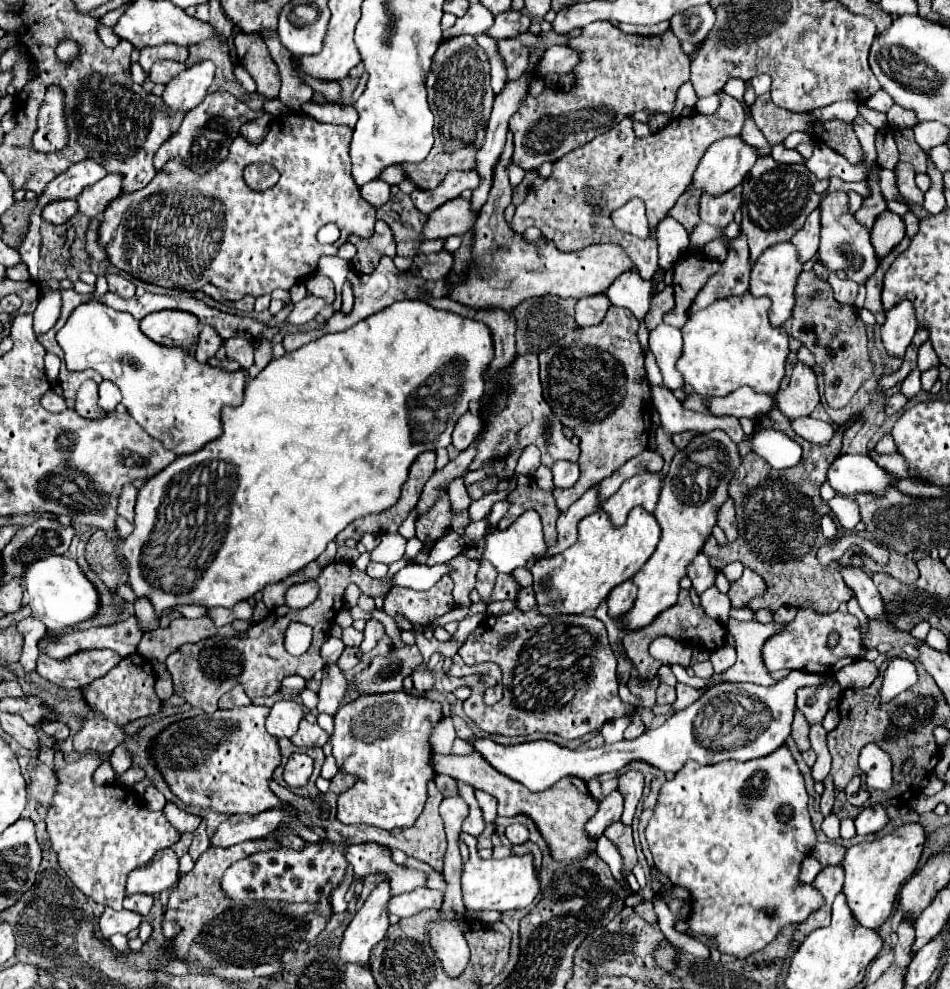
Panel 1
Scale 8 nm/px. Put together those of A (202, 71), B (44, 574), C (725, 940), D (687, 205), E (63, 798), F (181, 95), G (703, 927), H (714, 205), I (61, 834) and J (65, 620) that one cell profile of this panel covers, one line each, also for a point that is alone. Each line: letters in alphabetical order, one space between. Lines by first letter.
A F
B J
C G
D
E I
H

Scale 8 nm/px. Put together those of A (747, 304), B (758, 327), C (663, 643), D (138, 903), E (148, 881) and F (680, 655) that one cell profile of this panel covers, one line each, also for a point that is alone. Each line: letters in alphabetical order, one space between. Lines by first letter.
A B
C F
D
E

